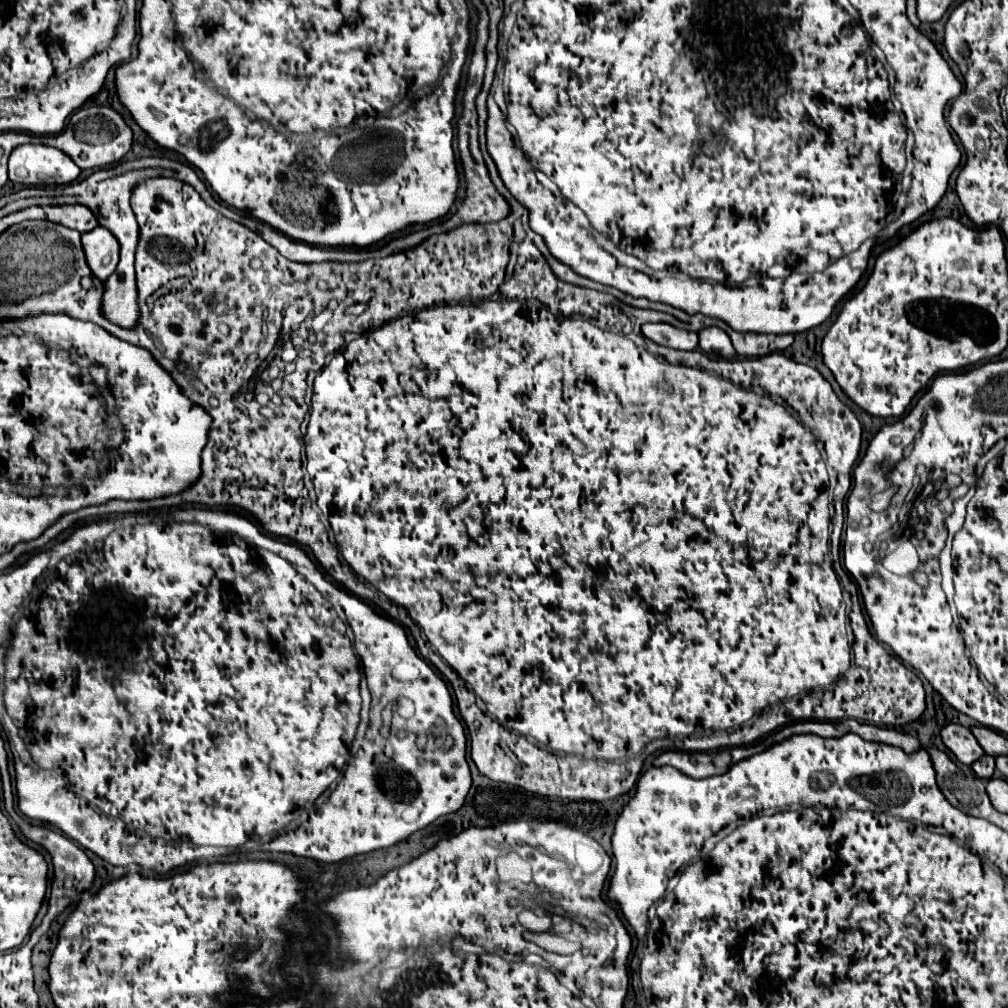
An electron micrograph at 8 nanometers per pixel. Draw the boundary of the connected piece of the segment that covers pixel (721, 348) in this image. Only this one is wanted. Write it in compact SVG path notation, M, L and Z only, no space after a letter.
M716 326L700 330L698 338L700 338L700 344L698 344L700 350L710 356L718 356L718 358L734 358L736 356L728 334Z

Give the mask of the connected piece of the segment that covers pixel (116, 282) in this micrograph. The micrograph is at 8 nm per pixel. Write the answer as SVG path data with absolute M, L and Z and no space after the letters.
M114 232L120 244L120 262L116 272L104 282L102 312L112 324L122 328L134 328L138 324L138 290L134 274L134 250L138 232Z

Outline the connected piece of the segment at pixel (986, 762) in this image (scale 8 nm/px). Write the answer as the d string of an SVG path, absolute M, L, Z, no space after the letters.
M984 754L980 760L976 760L970 768L972 768L972 770L976 772L976 776L980 776L980 778L992 778L992 776L994 776L994 770L996 770L994 758L988 756L988 754Z

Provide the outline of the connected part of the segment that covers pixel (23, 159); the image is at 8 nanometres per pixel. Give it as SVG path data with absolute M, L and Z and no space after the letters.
M44 144L18 146L8 160L8 178L24 186L70 184L78 176L80 168L70 156Z

